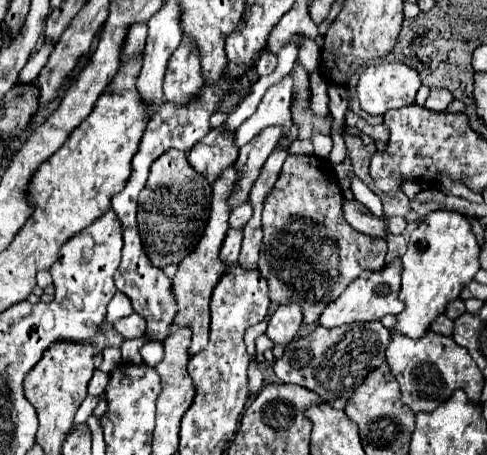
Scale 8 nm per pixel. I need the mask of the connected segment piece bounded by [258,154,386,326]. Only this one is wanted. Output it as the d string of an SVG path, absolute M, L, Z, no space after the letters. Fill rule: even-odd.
M312 154L288 156L264 202L264 240L258 270L268 282L268 294L274 304L294 302L302 308L304 326L318 322L322 310L336 300L362 270L378 270L384 266L386 240L354 230L342 218L342 200L344 196L332 164Z

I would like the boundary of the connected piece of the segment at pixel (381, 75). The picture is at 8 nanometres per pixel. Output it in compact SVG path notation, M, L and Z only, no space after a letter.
M404 62L372 64L360 74L356 94L362 110L376 116L412 104L420 84L420 72Z

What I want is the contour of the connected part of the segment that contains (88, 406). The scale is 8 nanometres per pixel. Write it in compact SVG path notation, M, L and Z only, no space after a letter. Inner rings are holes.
M87 395L75 414L74 424L72 425L72 428L78 424L86 422L102 398L104 398L104 395L97 397L91 397L91 395Z

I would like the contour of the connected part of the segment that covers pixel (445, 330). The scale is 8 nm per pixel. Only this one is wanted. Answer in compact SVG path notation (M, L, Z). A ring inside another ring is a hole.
M442 314L442 318L438 318L438 322L434 322L434 326L430 330L436 334L442 334L442 336L452 336L454 322L446 314Z

